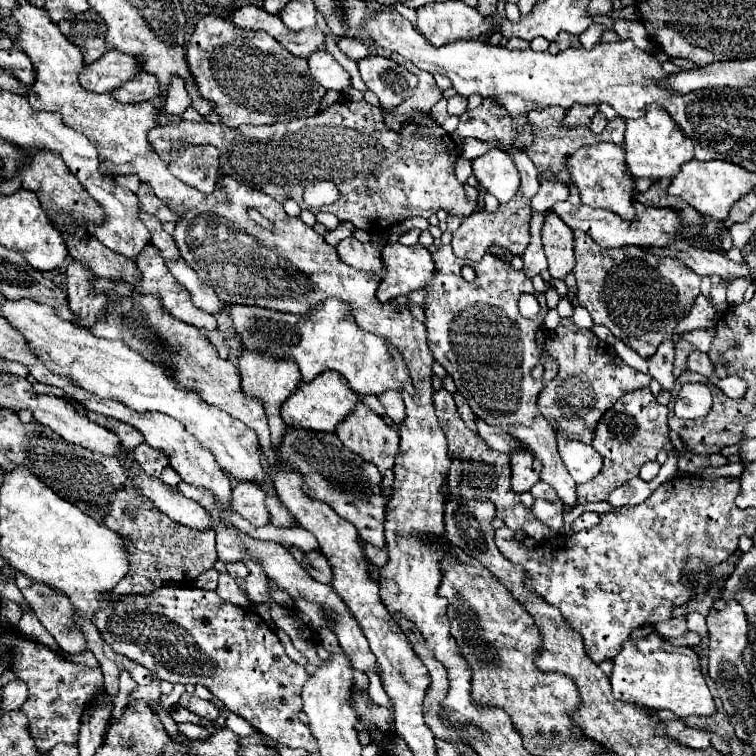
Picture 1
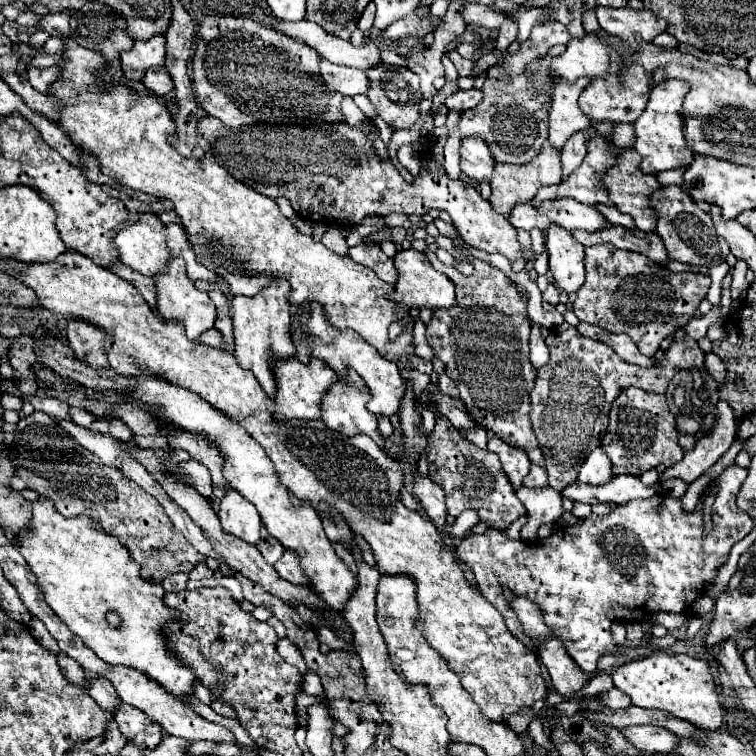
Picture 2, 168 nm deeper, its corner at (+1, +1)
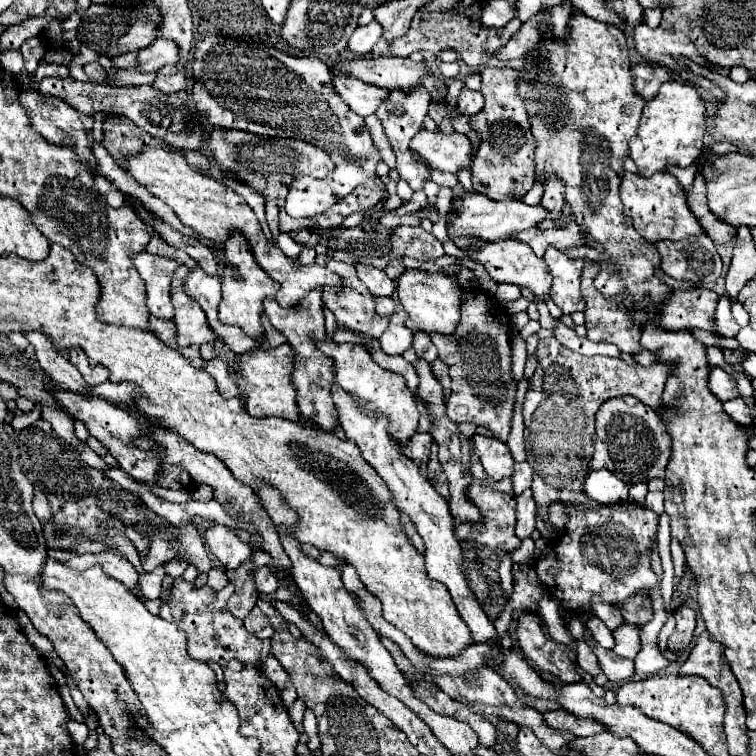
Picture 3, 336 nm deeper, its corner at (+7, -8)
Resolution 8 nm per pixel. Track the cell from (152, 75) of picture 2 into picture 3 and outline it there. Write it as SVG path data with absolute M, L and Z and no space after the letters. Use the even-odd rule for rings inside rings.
M164 66L162 70L158 70L158 78L152 86L166 94L178 92L186 88L186 70L180 70L180 66Z

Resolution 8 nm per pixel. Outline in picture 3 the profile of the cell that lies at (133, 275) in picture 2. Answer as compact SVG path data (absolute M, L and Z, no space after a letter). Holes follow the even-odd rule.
M150 316L150 328L164 344L172 346L172 340L176 340L176 326L172 320L160 320L156 316Z

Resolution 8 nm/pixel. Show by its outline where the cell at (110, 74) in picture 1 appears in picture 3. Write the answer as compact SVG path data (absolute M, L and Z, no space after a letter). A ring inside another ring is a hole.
M156 38L148 48L140 50L138 68L142 72L156 72L166 64L174 64L176 58L180 58L180 50L176 48L176 42L166 38Z

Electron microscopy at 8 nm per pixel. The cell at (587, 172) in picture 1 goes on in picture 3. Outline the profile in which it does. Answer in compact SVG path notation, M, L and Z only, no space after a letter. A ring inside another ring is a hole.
M626 172L622 180L622 204L624 204L624 214L632 216L634 228L648 242L660 242L660 240L674 242L688 236L704 234L702 226L696 222L694 214L686 204L686 196L678 192L678 180L668 172L654 174L652 178L640 178L638 174Z

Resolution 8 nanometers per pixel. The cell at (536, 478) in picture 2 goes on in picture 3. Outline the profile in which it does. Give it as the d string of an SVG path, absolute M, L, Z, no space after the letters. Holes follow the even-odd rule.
M520 462L514 466L514 474L512 474L512 486L514 486L514 494L522 494L526 488L530 488L532 484L532 468L528 462Z

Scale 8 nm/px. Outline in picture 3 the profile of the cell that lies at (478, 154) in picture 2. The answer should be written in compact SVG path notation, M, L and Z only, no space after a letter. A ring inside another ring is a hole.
M422 128L412 138L412 152L422 156L434 170L458 174L460 168L472 166L470 140L458 132L430 132Z

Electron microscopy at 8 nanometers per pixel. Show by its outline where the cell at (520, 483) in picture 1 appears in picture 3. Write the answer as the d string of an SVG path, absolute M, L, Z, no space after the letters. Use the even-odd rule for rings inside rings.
M474 434L472 436L472 446L474 446L474 454L478 456L480 464L484 466L486 474L492 480L502 480L502 478L512 476L514 460L510 456L510 450L508 450L506 442L500 442L498 438L488 438L488 436L482 436L482 434Z

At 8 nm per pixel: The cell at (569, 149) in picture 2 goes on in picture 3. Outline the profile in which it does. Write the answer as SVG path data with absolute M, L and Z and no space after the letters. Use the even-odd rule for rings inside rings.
M548 178L544 184L544 196L540 206L552 210L552 214L560 214L564 208L564 186L558 178Z

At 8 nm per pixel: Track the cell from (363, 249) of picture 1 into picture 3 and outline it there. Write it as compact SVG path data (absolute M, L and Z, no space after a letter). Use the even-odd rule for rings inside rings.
M356 264L356 272L358 272L358 278L368 286L368 290L374 296L392 296L396 284L384 274L384 270L364 266L364 264Z

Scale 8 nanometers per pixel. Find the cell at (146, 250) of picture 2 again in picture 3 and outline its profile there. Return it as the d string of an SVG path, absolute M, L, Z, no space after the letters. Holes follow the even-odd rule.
M148 252L132 254L132 260L146 284L148 308L150 308L152 316L172 320L174 306L170 302L170 280L172 280L178 264L164 256L154 256Z

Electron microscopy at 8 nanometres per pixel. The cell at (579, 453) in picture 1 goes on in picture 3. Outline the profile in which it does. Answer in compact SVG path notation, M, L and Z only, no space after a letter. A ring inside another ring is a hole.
M610 470L588 472L584 492L588 498L602 504L616 504L628 500L628 484L616 478Z

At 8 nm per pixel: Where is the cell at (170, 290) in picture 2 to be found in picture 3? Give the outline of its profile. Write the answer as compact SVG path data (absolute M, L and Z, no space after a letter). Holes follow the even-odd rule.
M178 266L172 278L172 304L176 308L176 328L178 328L178 344L180 346L200 346L204 342L214 342L216 334L210 330L204 310L200 310L194 298L184 294L184 278L188 274L188 266Z

